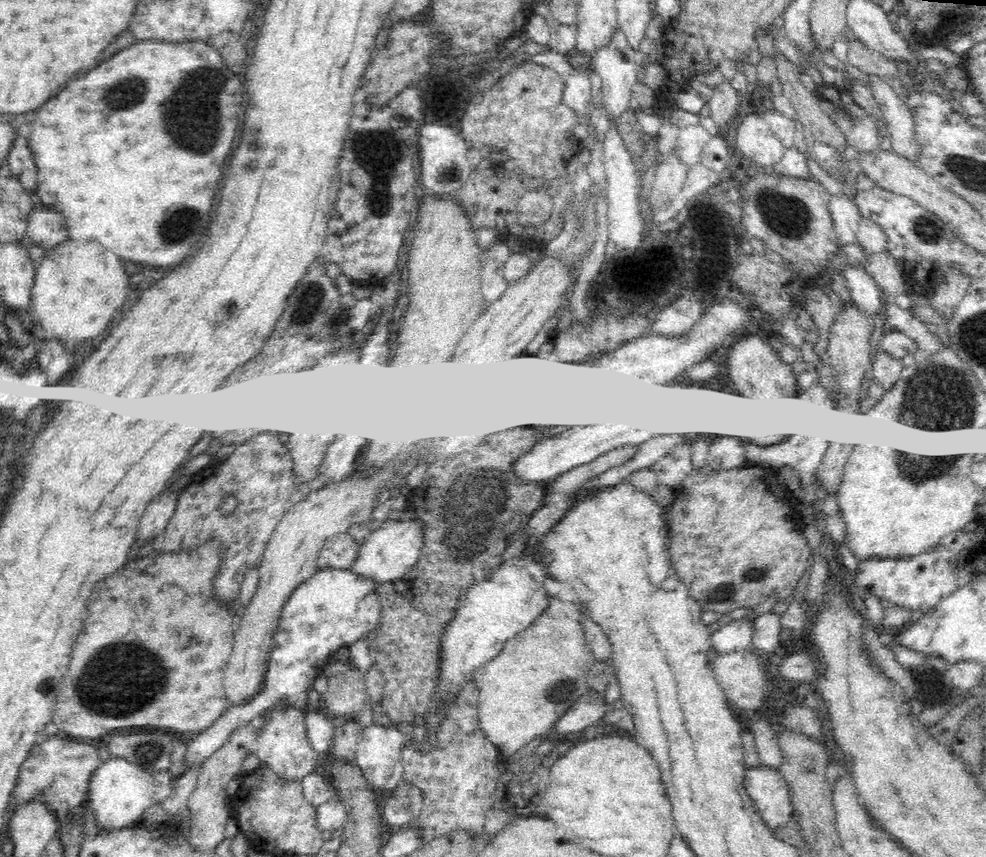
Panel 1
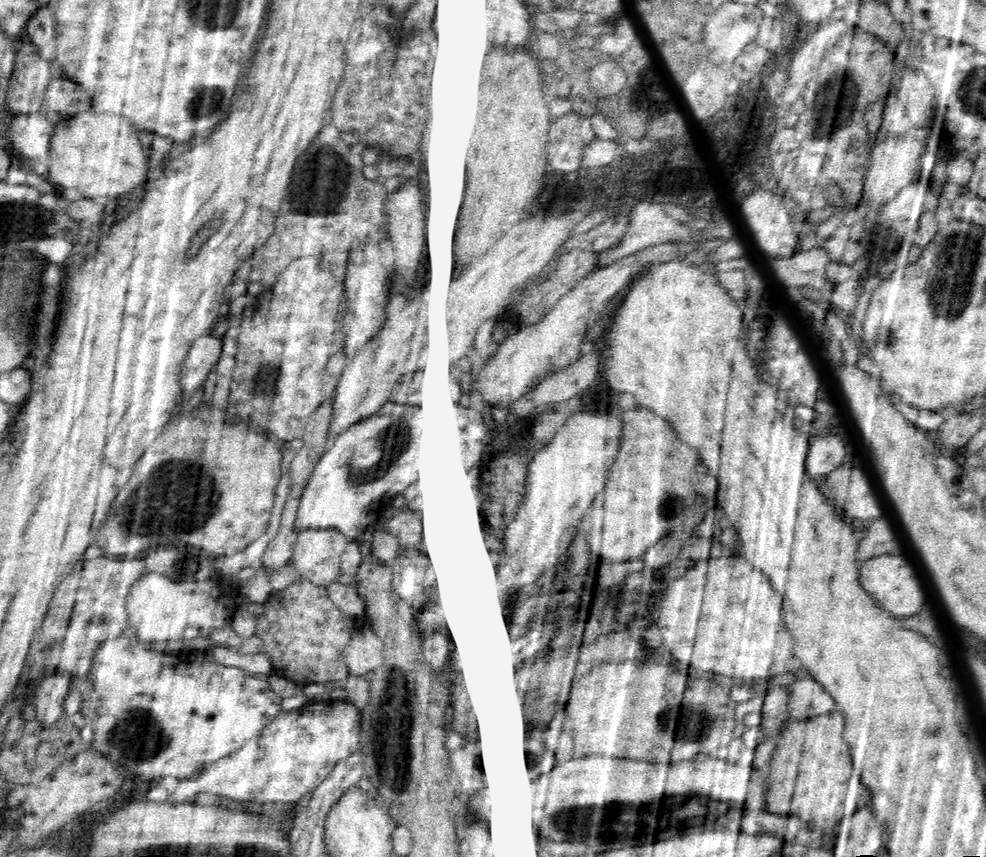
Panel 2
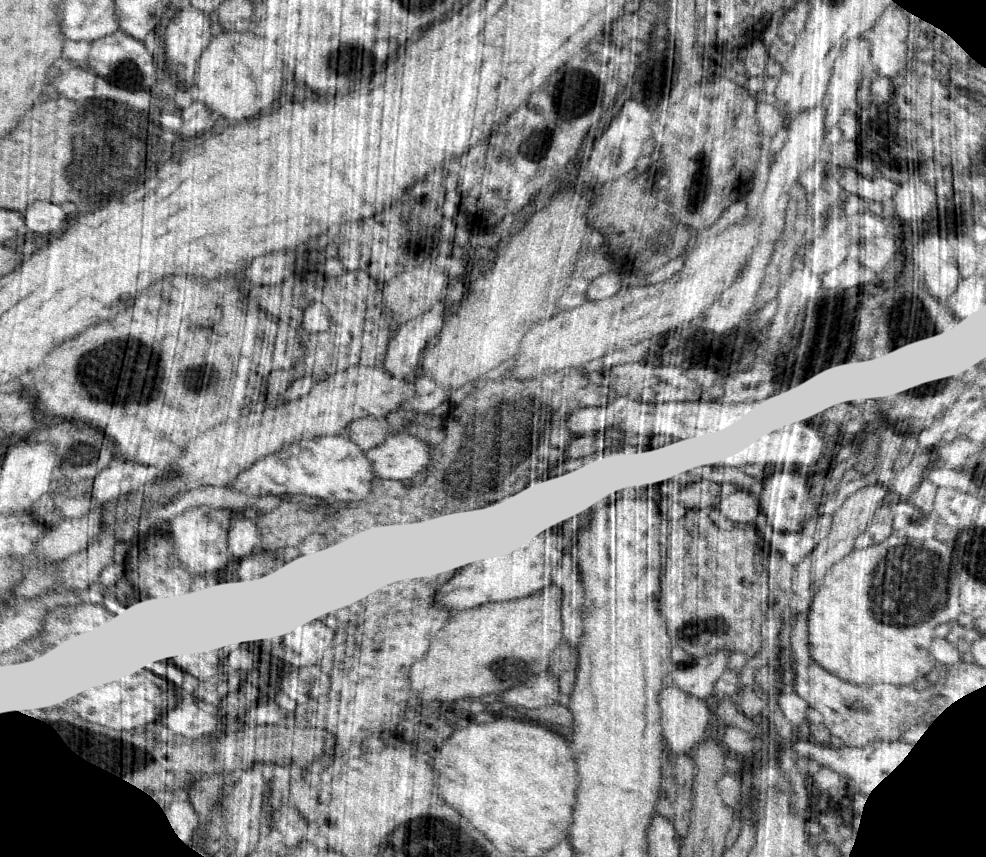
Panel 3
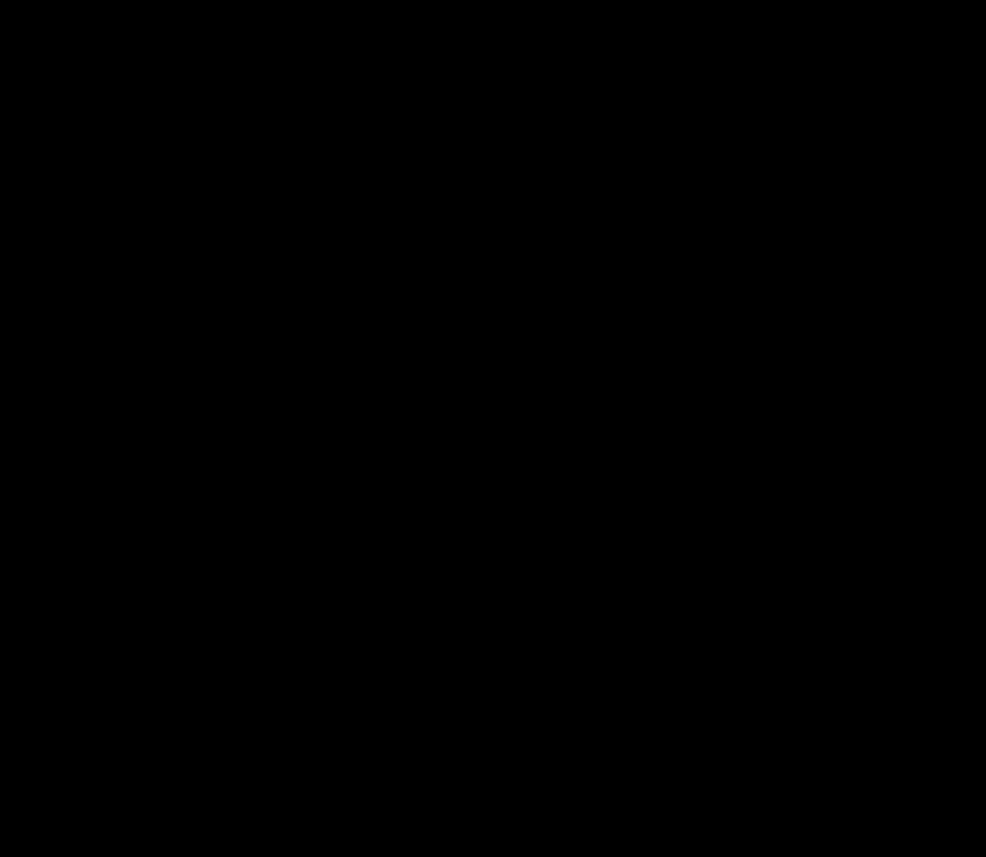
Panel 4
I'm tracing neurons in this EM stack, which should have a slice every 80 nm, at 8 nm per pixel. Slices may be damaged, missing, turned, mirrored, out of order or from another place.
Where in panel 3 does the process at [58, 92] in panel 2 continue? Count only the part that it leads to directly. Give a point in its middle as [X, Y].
[235, 14]

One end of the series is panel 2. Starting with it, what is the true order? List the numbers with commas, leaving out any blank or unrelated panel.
2, 1, 3

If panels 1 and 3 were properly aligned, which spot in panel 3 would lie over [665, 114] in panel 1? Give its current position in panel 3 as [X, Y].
[840, 193]

